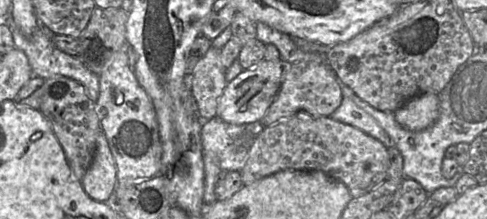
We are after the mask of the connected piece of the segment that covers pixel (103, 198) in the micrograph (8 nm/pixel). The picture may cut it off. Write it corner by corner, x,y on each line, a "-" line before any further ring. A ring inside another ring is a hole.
103,131
97,138
93,161
81,180
84,191
95,201
107,202
115,191
117,167

